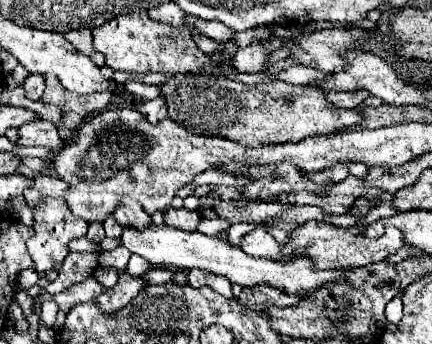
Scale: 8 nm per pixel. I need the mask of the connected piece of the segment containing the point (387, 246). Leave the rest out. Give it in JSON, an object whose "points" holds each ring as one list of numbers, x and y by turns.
{"points":[[306,221,292,233,292,241,284,245,284,253,292,253,292,249,296,249,296,247,308,247,306,255,316,261,318,269,320,267,322,269,340,267,340,265,342,267,362,267,362,265,386,261,388,255,400,251,404,245,406,245,404,233,394,227,388,227,382,237,372,239,372,237,360,233,358,229,342,229,342,227,328,225,326,221]]}

